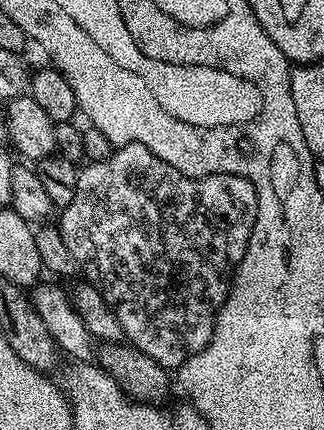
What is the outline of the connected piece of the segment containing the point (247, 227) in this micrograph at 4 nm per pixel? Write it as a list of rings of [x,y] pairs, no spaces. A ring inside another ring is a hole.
[[[124,144],[115,147],[104,162],[89,161],[78,173],[76,182],[76,194],[72,194],[72,202],[66,208],[61,209],[56,220],[56,227],[64,238],[64,246],[68,246],[68,254],[72,254],[75,265],[86,271],[85,279],[102,292],[103,298],[113,308],[120,326],[123,327],[125,339],[134,347],[139,348],[148,358],[167,370],[177,370],[182,364],[192,358],[208,342],[214,333],[214,323],[218,317],[218,311],[224,306],[227,294],[230,293],[230,283],[234,281],[234,272],[238,263],[244,258],[246,247],[252,234],[252,226],[256,222],[256,210],[258,209],[258,195],[254,184],[247,176],[233,176],[232,174],[216,174],[215,176],[185,176],[176,170],[176,166],[168,166],[164,158],[156,158],[143,144]]]

